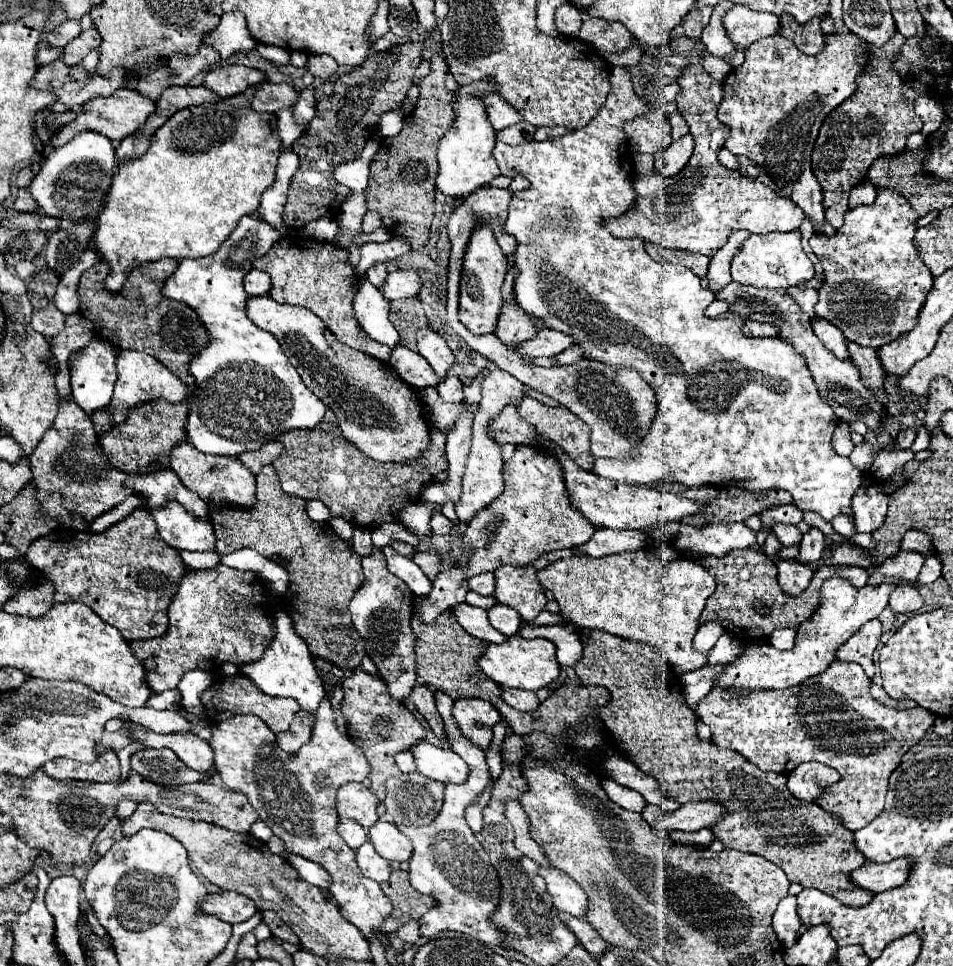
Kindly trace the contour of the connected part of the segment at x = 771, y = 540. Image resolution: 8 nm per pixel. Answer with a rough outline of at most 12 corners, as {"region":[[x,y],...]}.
{"region":[[767,531],[763,549],[771,559],[781,549],[779,539],[773,531]]}

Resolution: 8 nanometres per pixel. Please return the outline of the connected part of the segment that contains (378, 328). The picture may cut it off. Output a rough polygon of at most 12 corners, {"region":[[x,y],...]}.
{"region":[[365,277],[355,313],[369,337],[389,347],[399,333],[389,321],[389,301]]}

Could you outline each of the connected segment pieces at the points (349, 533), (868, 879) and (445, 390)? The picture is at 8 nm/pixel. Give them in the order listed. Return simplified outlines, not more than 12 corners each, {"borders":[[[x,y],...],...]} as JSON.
{"borders":[[[331,519],[331,527],[343,541],[351,541],[353,527],[345,519]],[[867,861],[851,879],[873,893],[901,887],[913,861]],[[455,375],[437,385],[447,403],[463,401],[463,383]]]}

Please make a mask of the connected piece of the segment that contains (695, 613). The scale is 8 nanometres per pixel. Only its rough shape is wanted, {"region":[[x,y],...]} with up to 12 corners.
{"region":[[647,551],[537,573],[581,629],[653,643],[679,673],[709,571]]}

